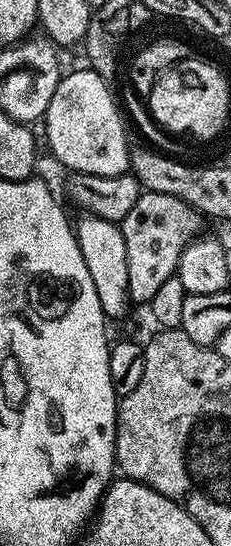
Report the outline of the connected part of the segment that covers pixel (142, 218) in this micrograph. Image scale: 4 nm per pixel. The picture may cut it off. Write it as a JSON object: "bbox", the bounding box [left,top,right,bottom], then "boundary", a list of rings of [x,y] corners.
{"bbox":[121,191,204,305],"boundary":[[[140,191],[133,210],[121,221],[125,258],[129,262],[129,294],[137,305],[146,305],[157,294],[157,286],[179,270],[179,259],[192,240],[204,231],[204,217],[195,207],[173,194]]]}

